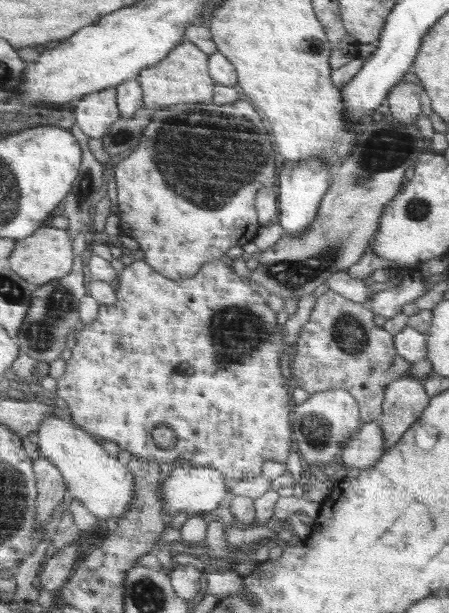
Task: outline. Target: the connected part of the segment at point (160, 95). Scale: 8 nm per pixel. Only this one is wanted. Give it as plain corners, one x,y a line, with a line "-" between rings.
188,39
183,40
158,66
141,73
144,106
153,112
179,104
207,102
213,97
213,78
209,74
209,54

